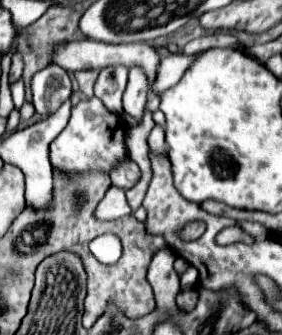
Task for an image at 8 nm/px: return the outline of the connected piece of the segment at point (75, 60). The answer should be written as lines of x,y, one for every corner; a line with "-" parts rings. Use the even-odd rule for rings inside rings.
66,41
60,45
54,45
52,63
58,63
66,71
80,71
80,69
104,69
112,65
126,65
138,67
144,71
148,83
152,85
156,79
156,69
160,65
160,57
156,55
156,49
148,43
130,43
130,45
106,45
106,43
94,43
94,41

